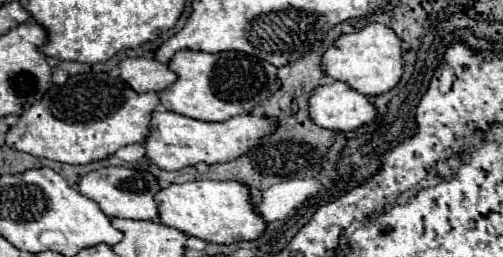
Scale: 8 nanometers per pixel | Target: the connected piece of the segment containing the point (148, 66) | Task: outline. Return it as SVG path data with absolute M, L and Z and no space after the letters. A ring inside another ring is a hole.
M149 57L125 59L119 63L119 71L121 71L119 79L137 93L147 93L147 91L159 93L169 85L173 85L177 79L177 75L169 71L167 65Z

